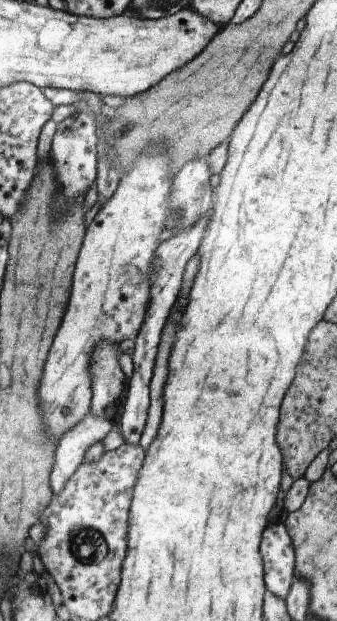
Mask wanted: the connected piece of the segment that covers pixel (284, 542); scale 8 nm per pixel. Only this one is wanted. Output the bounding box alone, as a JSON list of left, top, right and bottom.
[262,522,296,600]

